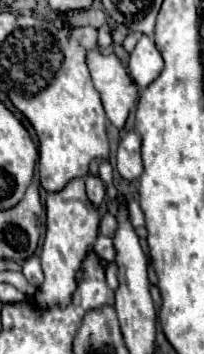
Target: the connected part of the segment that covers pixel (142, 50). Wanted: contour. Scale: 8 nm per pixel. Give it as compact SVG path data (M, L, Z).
M142 34L138 38L136 48L130 52L130 60L128 60L130 78L138 84L138 88L144 90L154 78L158 78L162 68L164 68L164 60L158 48L154 46L152 36Z

